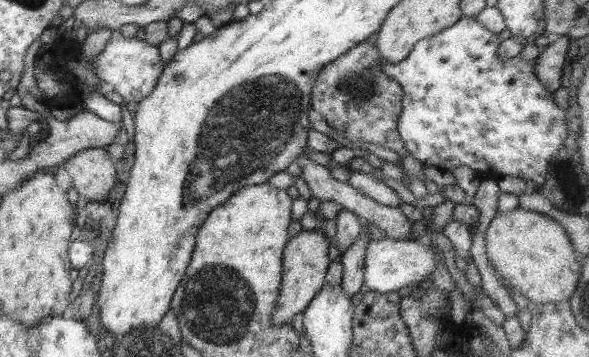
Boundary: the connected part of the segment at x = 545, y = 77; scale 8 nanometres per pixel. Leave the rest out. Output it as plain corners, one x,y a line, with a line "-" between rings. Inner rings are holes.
560,36
547,45
546,50
534,60
534,72
541,85
551,94
561,87
561,76
569,48
569,37

